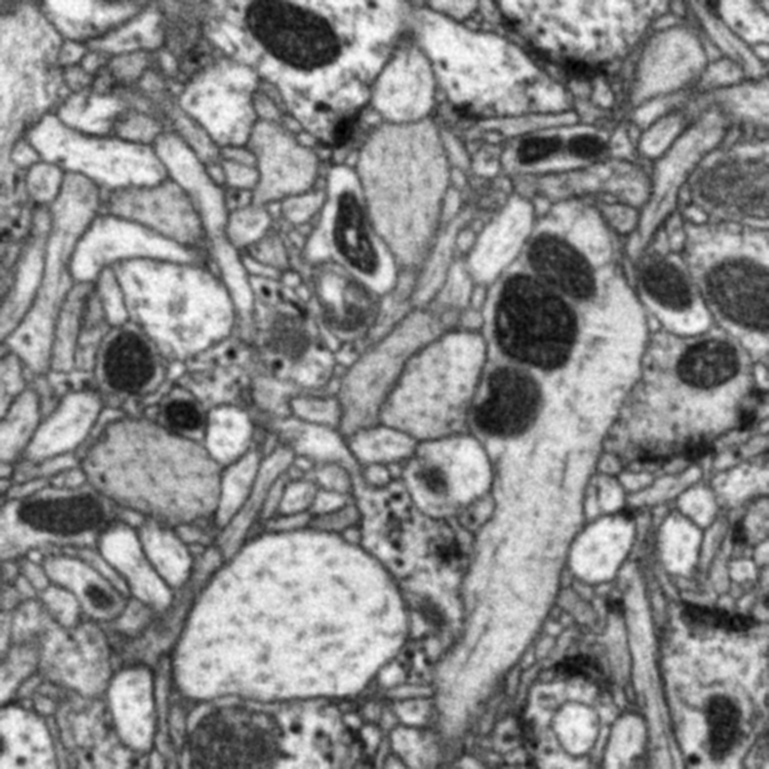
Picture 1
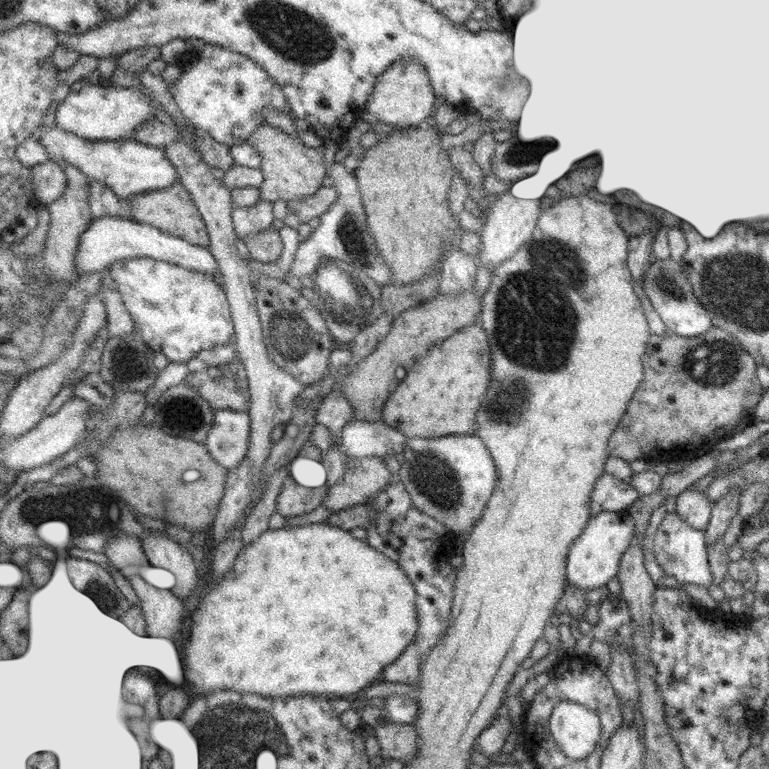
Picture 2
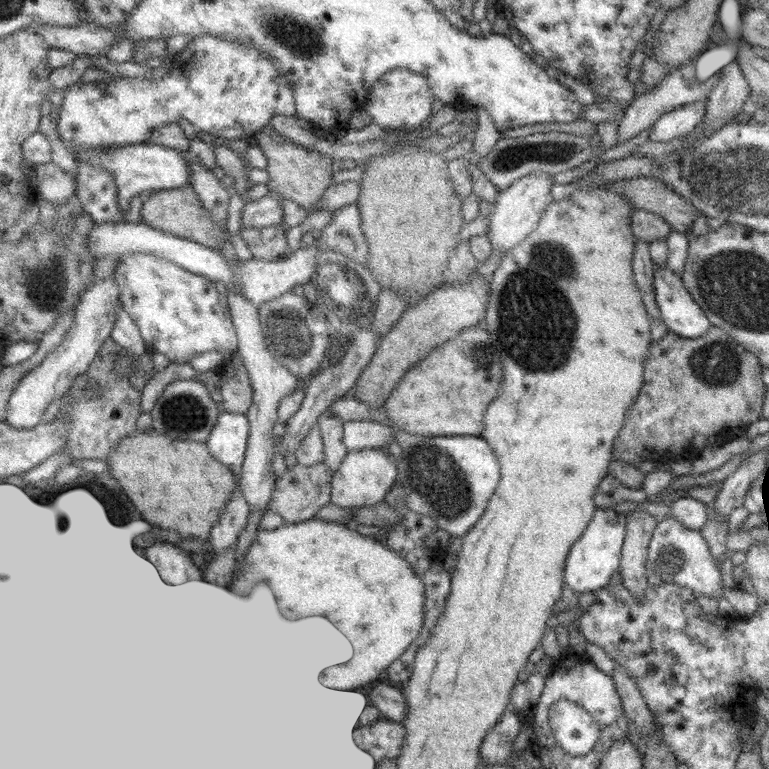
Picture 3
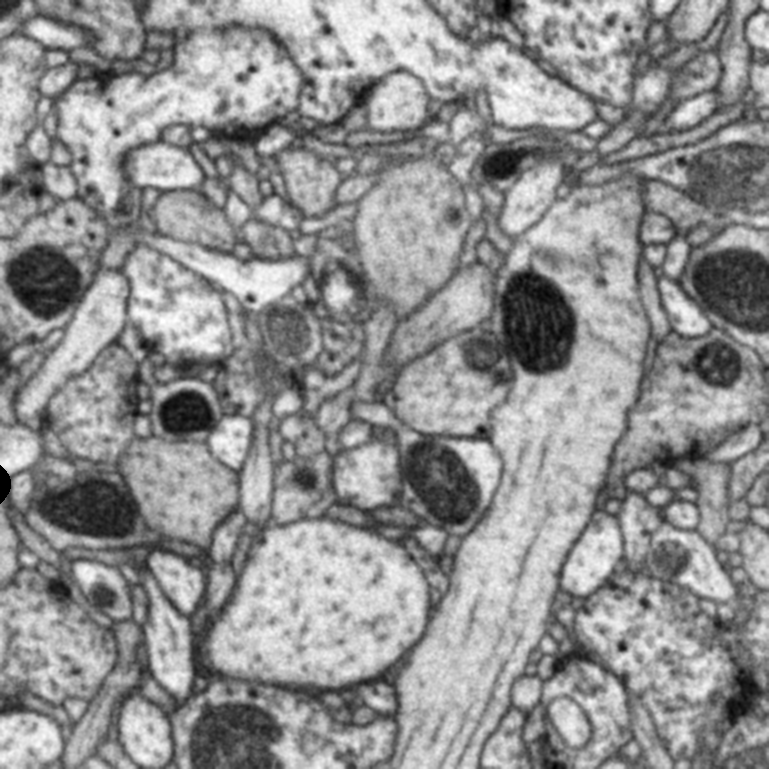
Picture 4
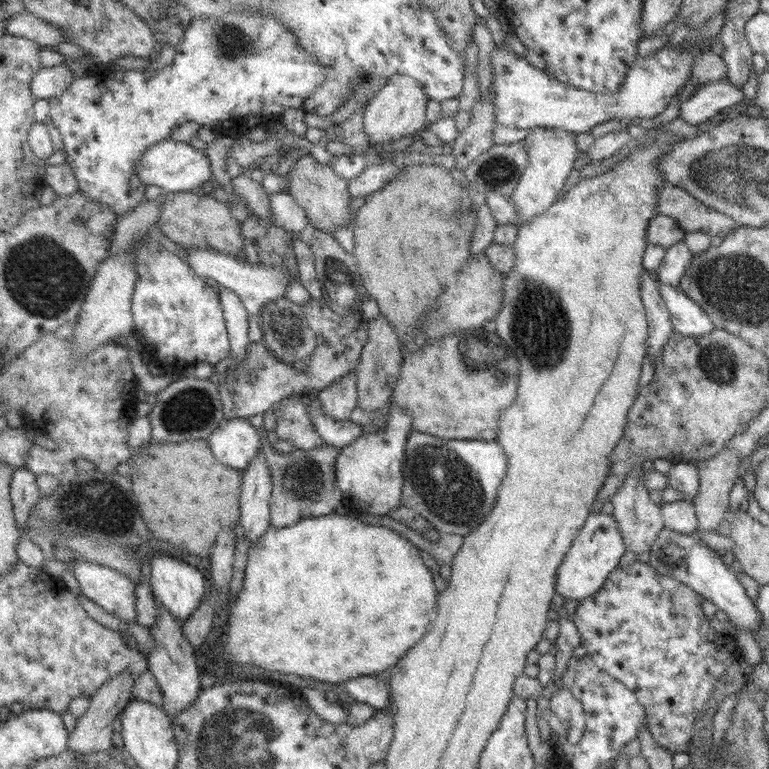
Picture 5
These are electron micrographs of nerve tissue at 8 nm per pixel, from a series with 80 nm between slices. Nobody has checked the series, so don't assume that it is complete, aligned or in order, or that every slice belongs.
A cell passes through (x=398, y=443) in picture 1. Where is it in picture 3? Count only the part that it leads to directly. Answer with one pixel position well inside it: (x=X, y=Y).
(x=359, y=436)

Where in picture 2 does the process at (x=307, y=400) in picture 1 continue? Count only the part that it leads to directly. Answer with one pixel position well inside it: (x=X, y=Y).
(x=333, y=412)

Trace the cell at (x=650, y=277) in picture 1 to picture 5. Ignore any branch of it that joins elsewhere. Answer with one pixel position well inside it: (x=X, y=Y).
(x=687, y=319)

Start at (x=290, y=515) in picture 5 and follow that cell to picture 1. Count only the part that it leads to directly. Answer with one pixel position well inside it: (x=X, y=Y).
(x=297, y=496)

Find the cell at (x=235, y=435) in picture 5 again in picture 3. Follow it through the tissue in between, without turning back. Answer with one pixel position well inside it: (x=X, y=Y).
(x=229, y=444)

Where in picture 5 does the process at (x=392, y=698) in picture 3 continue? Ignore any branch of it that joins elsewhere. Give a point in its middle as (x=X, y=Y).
(x=368, y=689)

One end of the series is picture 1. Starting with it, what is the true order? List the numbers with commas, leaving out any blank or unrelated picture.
1, 2, 3, 4, 5

